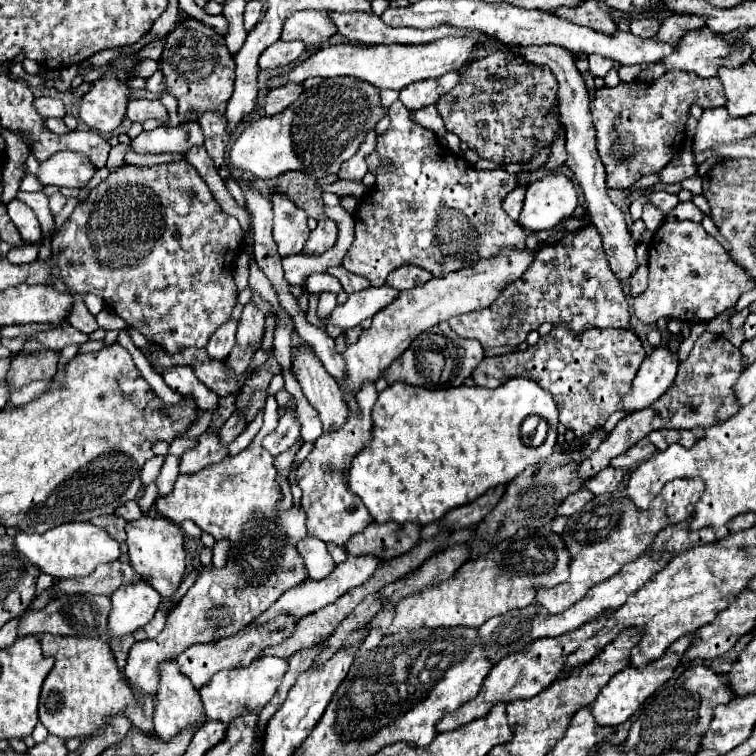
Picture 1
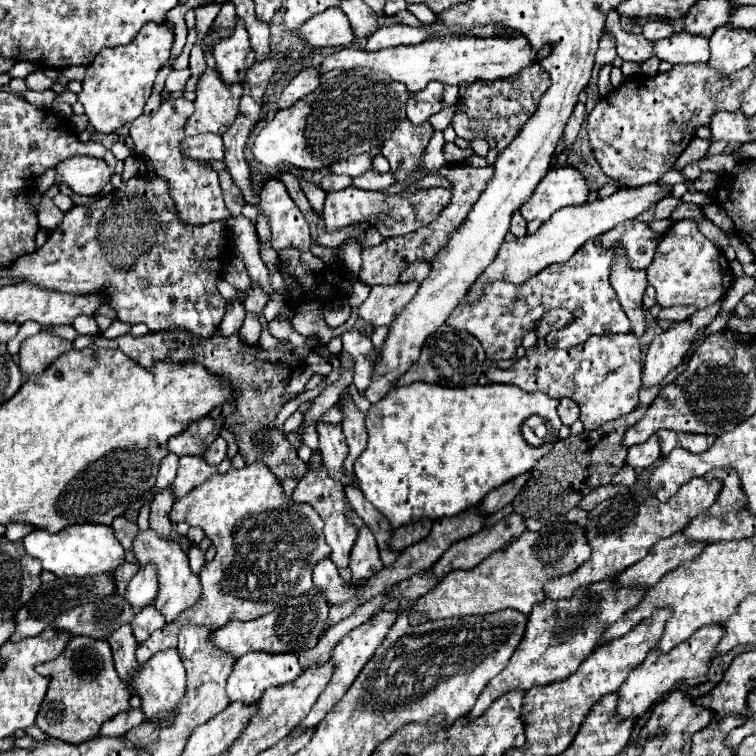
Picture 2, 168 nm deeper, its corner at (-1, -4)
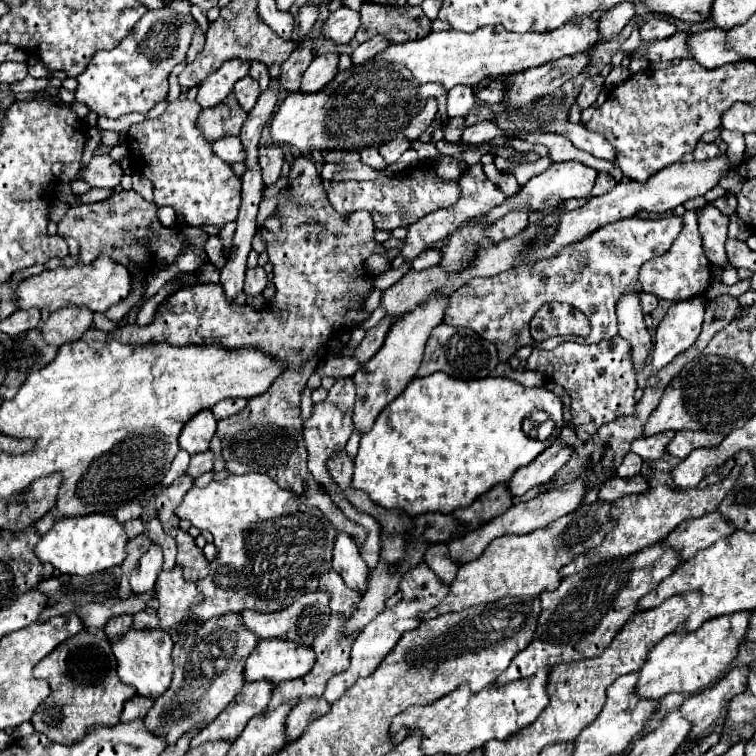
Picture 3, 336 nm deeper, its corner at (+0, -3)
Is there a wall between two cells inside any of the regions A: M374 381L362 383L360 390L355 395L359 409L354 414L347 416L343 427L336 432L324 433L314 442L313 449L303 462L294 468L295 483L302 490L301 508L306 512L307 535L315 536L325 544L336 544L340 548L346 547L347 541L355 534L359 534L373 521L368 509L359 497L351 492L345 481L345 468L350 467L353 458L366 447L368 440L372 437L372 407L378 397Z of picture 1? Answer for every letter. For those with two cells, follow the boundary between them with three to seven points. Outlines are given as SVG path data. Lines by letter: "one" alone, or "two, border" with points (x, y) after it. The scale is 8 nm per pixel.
A: one

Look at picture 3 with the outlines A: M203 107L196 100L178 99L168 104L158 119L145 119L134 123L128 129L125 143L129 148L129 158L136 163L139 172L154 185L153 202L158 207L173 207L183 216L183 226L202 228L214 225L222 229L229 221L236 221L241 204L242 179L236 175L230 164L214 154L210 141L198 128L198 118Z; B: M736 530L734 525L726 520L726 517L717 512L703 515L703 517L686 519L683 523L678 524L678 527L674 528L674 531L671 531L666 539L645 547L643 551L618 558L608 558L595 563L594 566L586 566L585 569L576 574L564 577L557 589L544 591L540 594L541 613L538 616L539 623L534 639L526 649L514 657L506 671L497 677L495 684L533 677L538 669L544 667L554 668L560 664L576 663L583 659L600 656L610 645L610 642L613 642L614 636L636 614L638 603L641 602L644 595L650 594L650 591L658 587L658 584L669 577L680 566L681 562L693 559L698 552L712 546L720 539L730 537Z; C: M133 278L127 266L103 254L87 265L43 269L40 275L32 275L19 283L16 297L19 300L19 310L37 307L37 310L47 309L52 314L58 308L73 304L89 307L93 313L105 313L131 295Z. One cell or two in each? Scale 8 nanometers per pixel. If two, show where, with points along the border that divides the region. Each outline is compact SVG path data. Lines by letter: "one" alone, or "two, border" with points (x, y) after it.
A: one
B: two, border (662, 541), (672, 546), (678, 552), (681, 561)
C: one

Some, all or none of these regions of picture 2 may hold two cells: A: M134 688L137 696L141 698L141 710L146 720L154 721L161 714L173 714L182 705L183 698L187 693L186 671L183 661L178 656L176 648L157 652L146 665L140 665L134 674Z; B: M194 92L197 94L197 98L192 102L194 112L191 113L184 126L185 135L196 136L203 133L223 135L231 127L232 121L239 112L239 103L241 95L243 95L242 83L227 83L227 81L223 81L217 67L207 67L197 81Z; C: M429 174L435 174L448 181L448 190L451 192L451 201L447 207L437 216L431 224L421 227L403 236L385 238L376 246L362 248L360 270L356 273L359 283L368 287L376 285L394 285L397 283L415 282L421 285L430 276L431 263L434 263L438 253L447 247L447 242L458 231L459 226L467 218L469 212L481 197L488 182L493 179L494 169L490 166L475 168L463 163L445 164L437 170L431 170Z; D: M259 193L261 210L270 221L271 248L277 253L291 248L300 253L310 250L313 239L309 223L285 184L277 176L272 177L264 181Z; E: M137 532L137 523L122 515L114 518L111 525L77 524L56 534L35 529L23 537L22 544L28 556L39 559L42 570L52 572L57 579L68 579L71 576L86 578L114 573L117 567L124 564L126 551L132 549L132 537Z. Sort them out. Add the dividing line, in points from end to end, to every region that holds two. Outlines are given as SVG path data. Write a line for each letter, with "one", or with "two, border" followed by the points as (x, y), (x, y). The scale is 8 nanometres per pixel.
A: one
B: one
C: two, border (430, 263), (419, 260), (411, 263), (398, 276), (398, 282)
D: one
E: two, border (110, 525), (112, 534), (125, 551)

